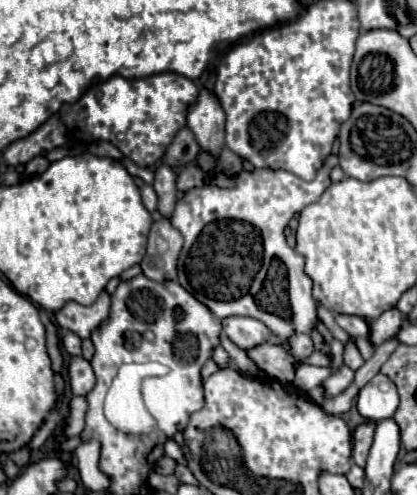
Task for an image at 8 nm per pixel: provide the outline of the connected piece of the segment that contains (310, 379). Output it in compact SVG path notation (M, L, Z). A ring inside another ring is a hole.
M303 363L295 372L295 378L292 384L301 391L308 392L309 390L320 385L324 379L330 376L332 365L325 368L303 367Z

